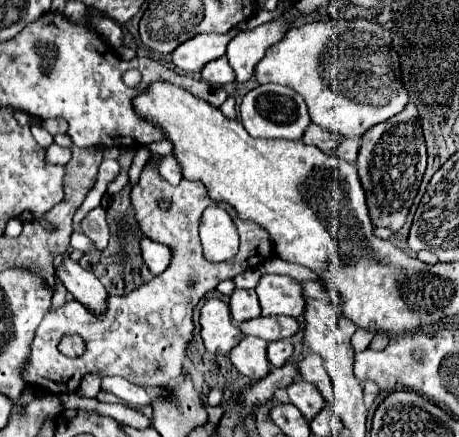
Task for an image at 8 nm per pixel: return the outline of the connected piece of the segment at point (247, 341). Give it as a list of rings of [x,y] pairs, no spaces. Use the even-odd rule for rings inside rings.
[[[243,337],[237,347],[229,353],[231,363],[241,375],[251,379],[263,379],[269,373],[269,361],[265,357],[267,343],[259,337]]]

